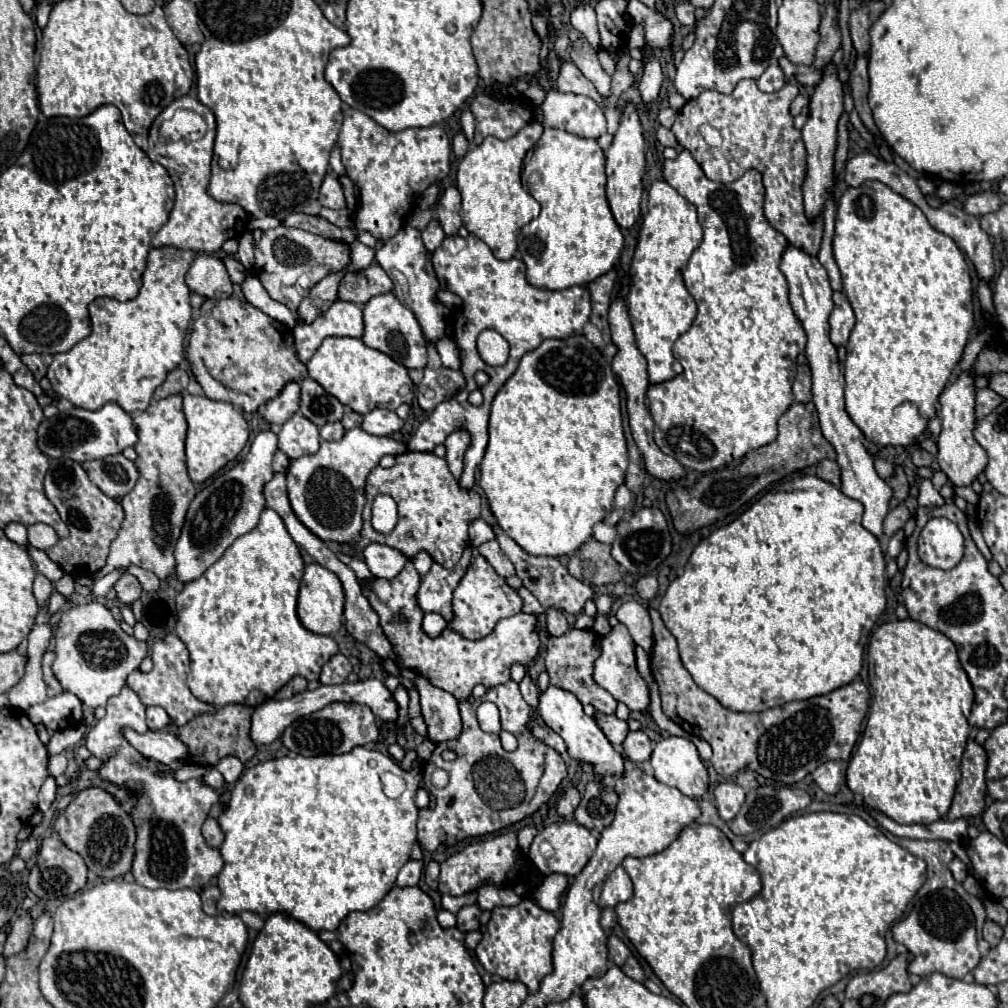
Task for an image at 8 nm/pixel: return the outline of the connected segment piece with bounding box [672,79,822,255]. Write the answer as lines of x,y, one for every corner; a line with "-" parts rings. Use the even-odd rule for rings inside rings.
744,79
730,93
704,91
696,99
690,99
672,125
672,133
678,143
684,145
692,157
702,165
704,173
712,181
732,183
740,179
748,169
758,169
764,175
766,199
764,213
770,225
780,231
792,245
804,249
810,255
818,255
822,241
822,219
808,221
802,205
802,183
806,175
806,149
802,135
794,129
794,117
788,107
798,95
796,85
784,85
776,93
764,93
756,87
754,79
-
700,125
710,125
720,131
722,145
710,147
700,135

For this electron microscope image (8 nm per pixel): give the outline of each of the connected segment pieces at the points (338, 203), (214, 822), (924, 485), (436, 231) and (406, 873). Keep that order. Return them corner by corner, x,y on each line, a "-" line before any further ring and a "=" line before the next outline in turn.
330,173
326,175
326,179
324,179
322,187
320,187
318,201
320,201
322,207
328,207
328,209
344,209
346,207
342,185
334,175
330,175
=
208,817
206,823
204,823
204,827
202,827
202,833
204,833
204,839
206,839
206,843
210,847
220,847
222,845
224,835
222,835
222,829
218,827
218,819
=
916,475
915,478
919,488
919,494
917,498
919,506
930,507
931,509
945,504
944,499
934,488
930,479
921,478
918,475
=
432,219
432,221
428,223
428,227
424,229
424,245
426,245
426,249
432,253
432,251
442,243
444,237
446,237
446,235
444,235
440,223
438,223
436,219
=
410,859
410,861
400,869
398,879
396,879
396,887
414,887
414,885
418,885
422,867
424,867
422,861
412,861
412,859

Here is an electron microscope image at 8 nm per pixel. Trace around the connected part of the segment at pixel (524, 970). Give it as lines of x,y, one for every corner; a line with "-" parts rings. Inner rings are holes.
524,899
516,907
494,907
482,941
474,953
488,973
508,981
520,981
530,993
534,993
540,989
540,981
552,973
552,941
558,929
558,919
532,901

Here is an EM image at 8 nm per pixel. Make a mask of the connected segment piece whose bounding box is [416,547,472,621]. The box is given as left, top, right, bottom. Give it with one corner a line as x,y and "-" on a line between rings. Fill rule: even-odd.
470,547
464,549
462,559
456,563
454,569
444,569
442,565
432,565
432,569
422,577
416,601
424,613
438,613
446,621
454,619
452,611
452,593
458,587
462,575
470,565

